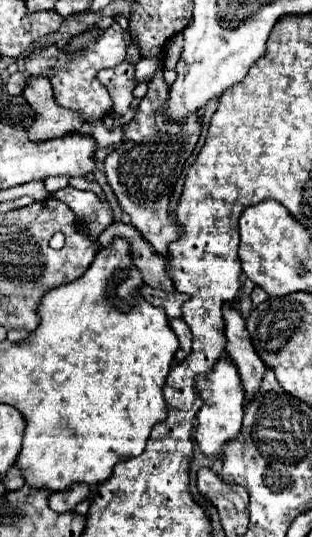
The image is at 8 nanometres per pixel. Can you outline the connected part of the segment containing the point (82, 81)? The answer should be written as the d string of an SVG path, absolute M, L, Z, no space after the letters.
M116 17L114 23L104 31L104 35L96 41L90 43L84 51L80 53L64 53L56 45L44 47L40 51L34 51L26 59L26 73L28 75L46 75L50 77L52 89L54 89L54 99L62 107L70 107L74 111L80 111L86 121L100 121L112 111L112 97L108 89L96 79L98 71L102 69L116 67L125 61L126 43L124 40L124 31L118 25Z

